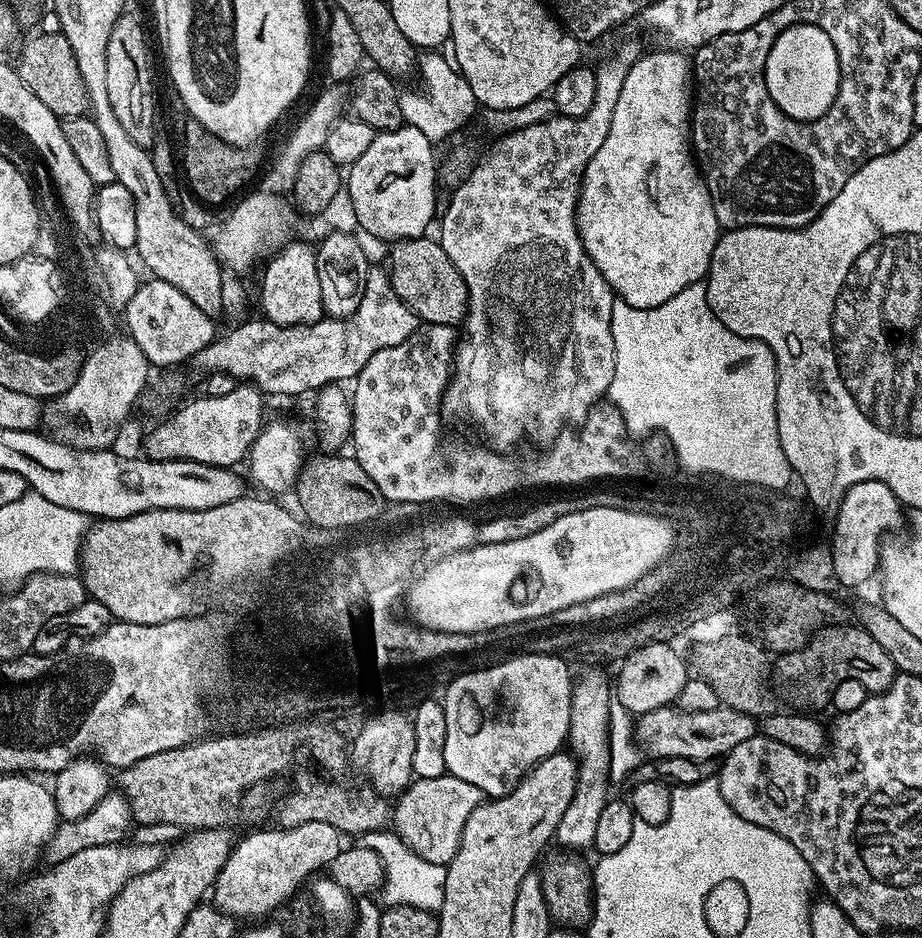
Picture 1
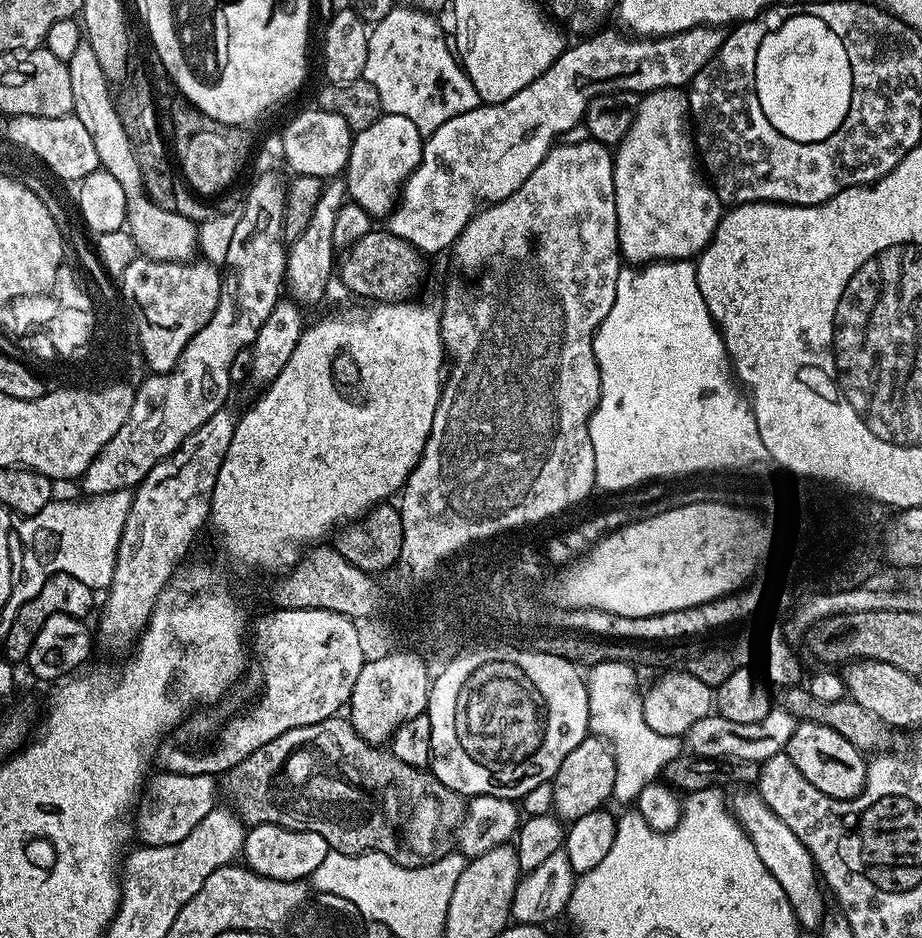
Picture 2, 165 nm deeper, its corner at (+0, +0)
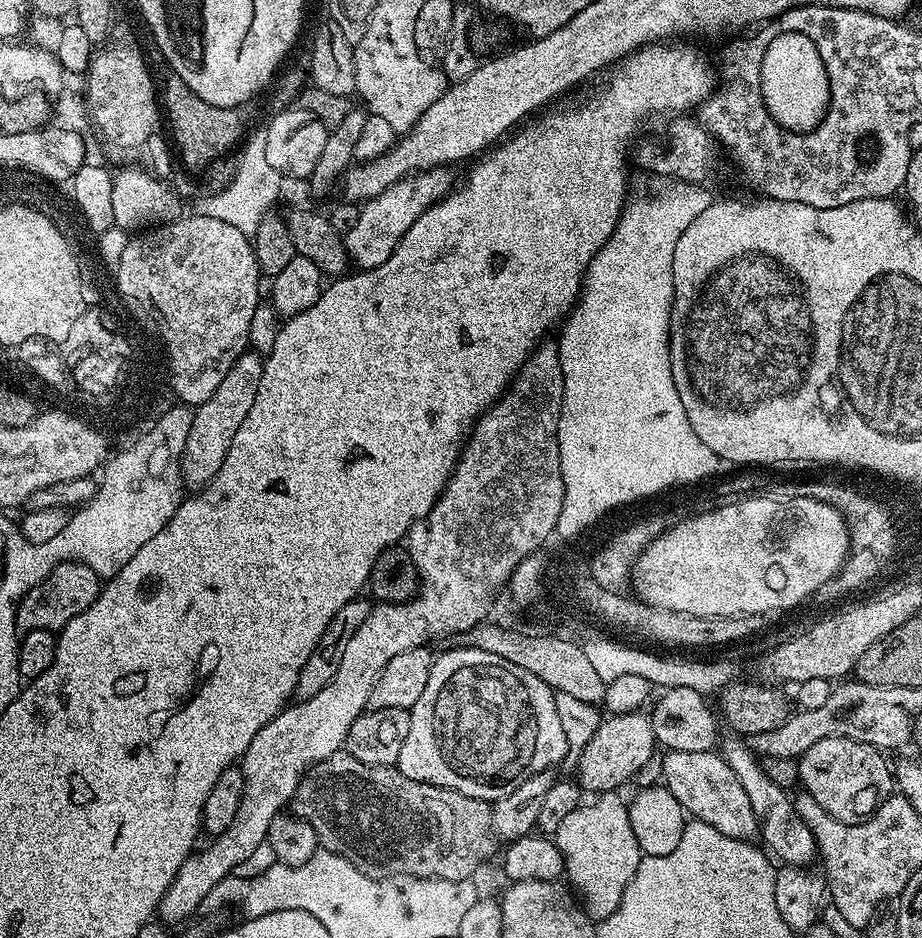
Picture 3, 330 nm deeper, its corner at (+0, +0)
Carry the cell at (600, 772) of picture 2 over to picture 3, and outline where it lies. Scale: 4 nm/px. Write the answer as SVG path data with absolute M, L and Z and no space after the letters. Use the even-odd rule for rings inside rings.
M640 710L609 715L601 719L594 736L581 751L580 762L574 768L575 779L585 793L603 794L623 789L623 784L631 776L632 779L637 777L642 768L654 760L652 751L657 751L657 748L651 715Z

